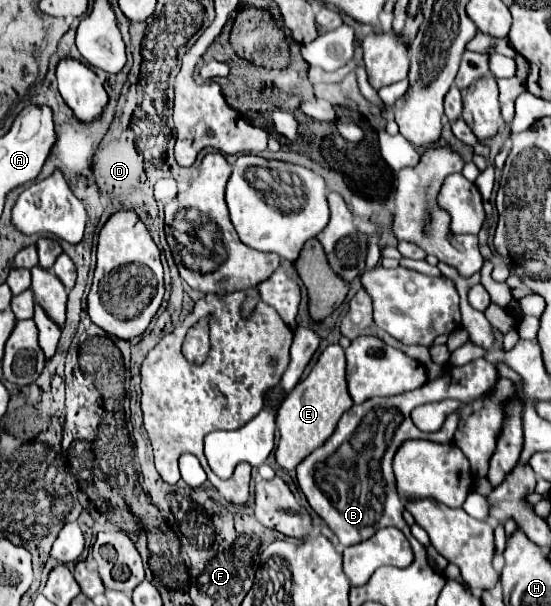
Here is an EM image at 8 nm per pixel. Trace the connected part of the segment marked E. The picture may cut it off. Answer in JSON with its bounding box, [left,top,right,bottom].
[275,343,353,471]

